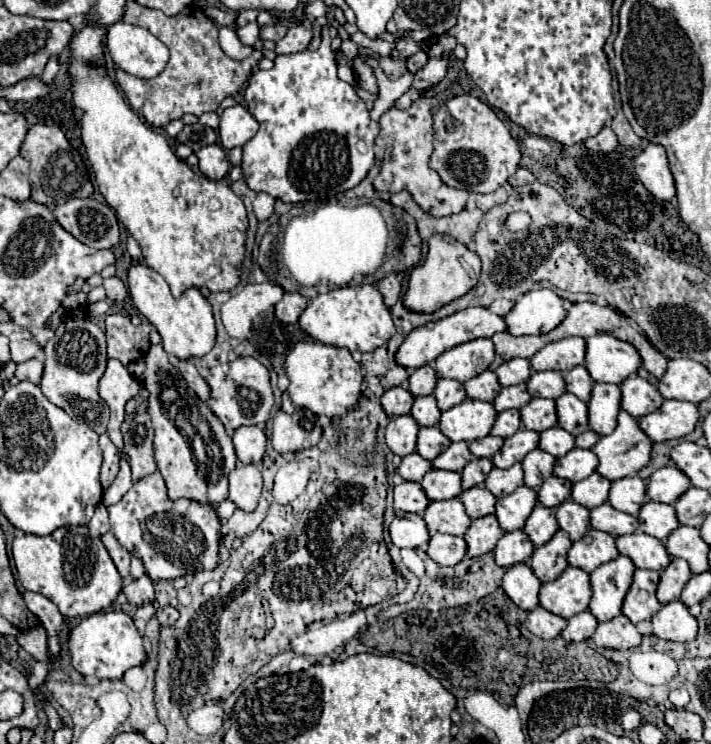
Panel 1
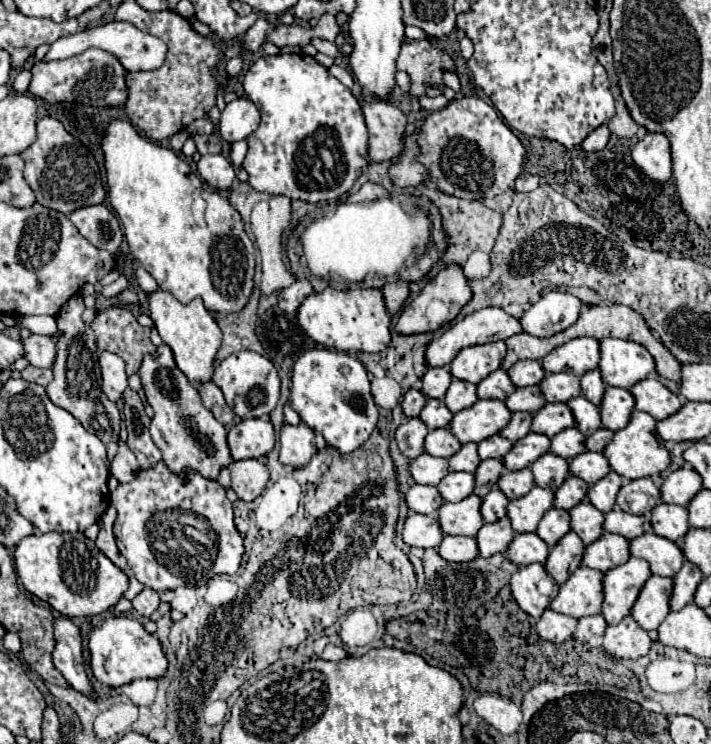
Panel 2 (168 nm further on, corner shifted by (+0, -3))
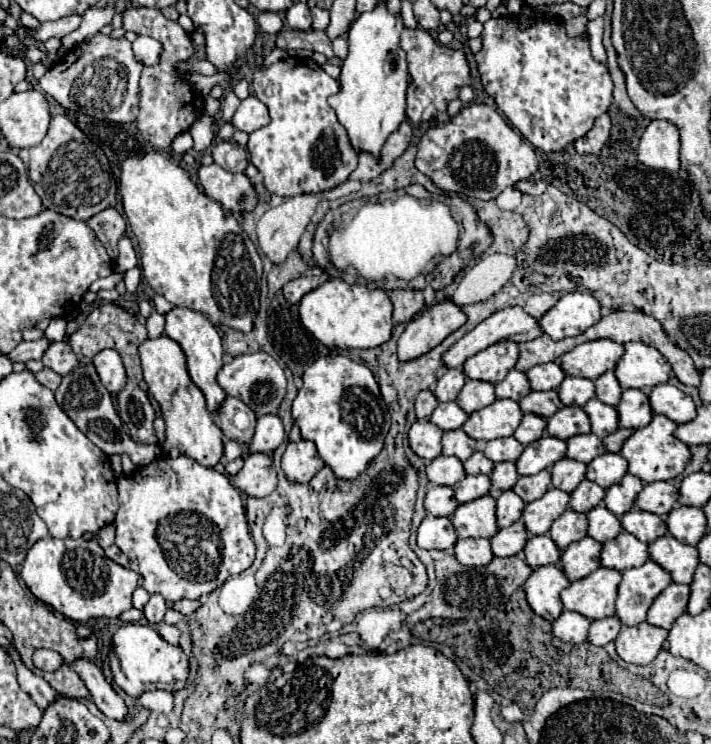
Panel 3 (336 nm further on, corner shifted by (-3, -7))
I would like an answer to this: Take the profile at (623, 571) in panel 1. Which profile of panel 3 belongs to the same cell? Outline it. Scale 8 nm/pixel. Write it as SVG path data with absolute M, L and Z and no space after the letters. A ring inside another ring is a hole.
M652 559L642 567L626 569L618 587L616 615L624 625L638 625L646 619L646 613L654 599L672 583L668 571L664 571Z

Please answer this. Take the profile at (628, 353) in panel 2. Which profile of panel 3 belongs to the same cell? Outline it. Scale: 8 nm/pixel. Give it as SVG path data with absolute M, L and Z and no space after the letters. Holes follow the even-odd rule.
M626 343L624 355L616 367L616 377L622 389L652 389L670 379L672 367L668 359L652 345Z

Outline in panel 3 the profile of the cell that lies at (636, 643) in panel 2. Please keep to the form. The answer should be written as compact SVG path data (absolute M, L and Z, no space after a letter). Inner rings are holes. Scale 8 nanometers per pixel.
M646 621L634 627L624 627L616 639L616 651L626 663L648 665L660 653L668 631L662 627L654 627Z

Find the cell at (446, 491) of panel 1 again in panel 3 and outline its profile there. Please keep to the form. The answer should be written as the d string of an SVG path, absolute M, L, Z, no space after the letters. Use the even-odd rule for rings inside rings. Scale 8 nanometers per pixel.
M466 475L462 481L454 485L454 493L458 503L468 503L488 495L488 487L492 487L488 475Z

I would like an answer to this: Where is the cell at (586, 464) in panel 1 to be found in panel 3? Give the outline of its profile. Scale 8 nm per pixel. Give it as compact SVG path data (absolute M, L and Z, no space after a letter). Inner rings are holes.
M604 453L588 463L586 479L608 489L610 485L618 483L626 475L626 471L628 471L628 461L620 453Z

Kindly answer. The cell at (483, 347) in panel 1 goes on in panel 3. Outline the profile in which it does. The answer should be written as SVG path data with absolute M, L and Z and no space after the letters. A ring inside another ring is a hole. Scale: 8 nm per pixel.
M498 341L466 359L462 369L470 379L500 383L508 375L508 371L514 369L518 357L518 343Z

